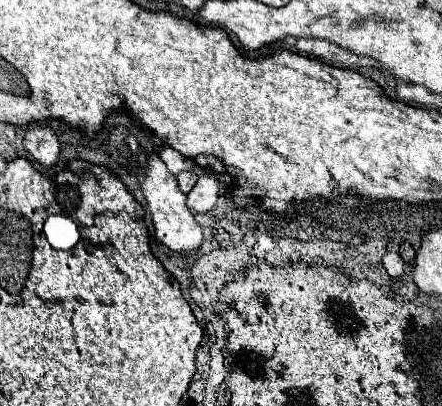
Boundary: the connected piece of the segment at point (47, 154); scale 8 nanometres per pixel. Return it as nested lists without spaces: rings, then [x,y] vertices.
[[[50,127],[30,129],[24,137],[24,147],[44,169],[54,167],[58,163],[60,143],[58,143],[58,137],[54,135],[54,131]]]

